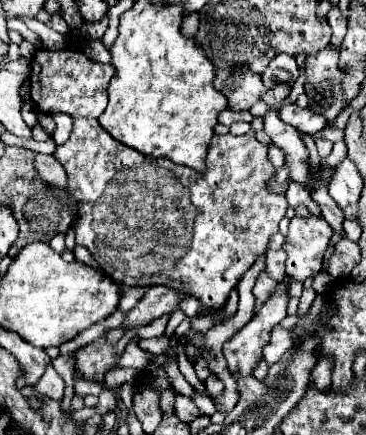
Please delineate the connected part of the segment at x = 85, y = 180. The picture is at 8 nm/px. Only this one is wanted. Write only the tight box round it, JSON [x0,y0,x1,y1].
[30,47,288,313]

